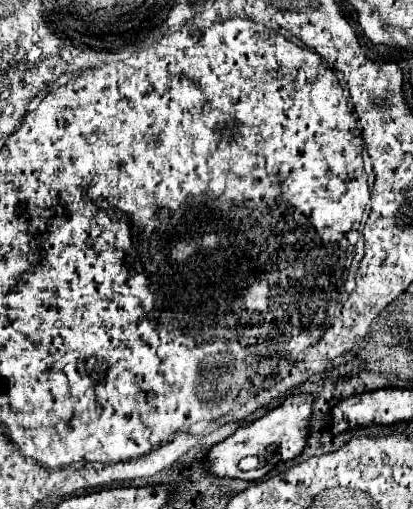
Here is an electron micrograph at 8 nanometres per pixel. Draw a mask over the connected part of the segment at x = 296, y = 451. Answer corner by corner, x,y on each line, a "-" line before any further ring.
289,396
281,406
273,408
271,412
267,412
263,418
241,426
235,430
235,434
231,434
229,438
225,438
223,442
215,444
205,456
203,456
203,470
209,476
215,478
241,478
241,480
249,480
255,482
266,475
273,466
265,465
257,468
257,470
249,470
249,472
241,472
237,468
239,460
243,460
245,456
259,456
263,458
263,450
267,444
275,444
277,446
277,454
281,456
281,460
291,460
295,456
299,456
303,452
303,446
307,442
307,434
309,434
309,414
311,414
311,396

